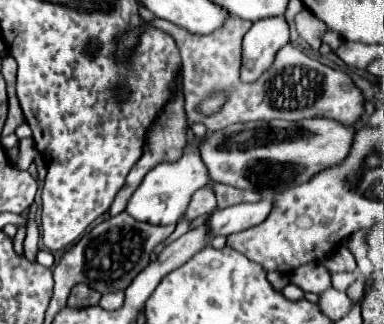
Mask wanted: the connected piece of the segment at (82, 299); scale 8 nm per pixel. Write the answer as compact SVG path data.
M75 284L71 290L71 296L67 300L67 306L71 308L89 308L89 306L97 306L99 304L101 294L91 290L87 284Z

